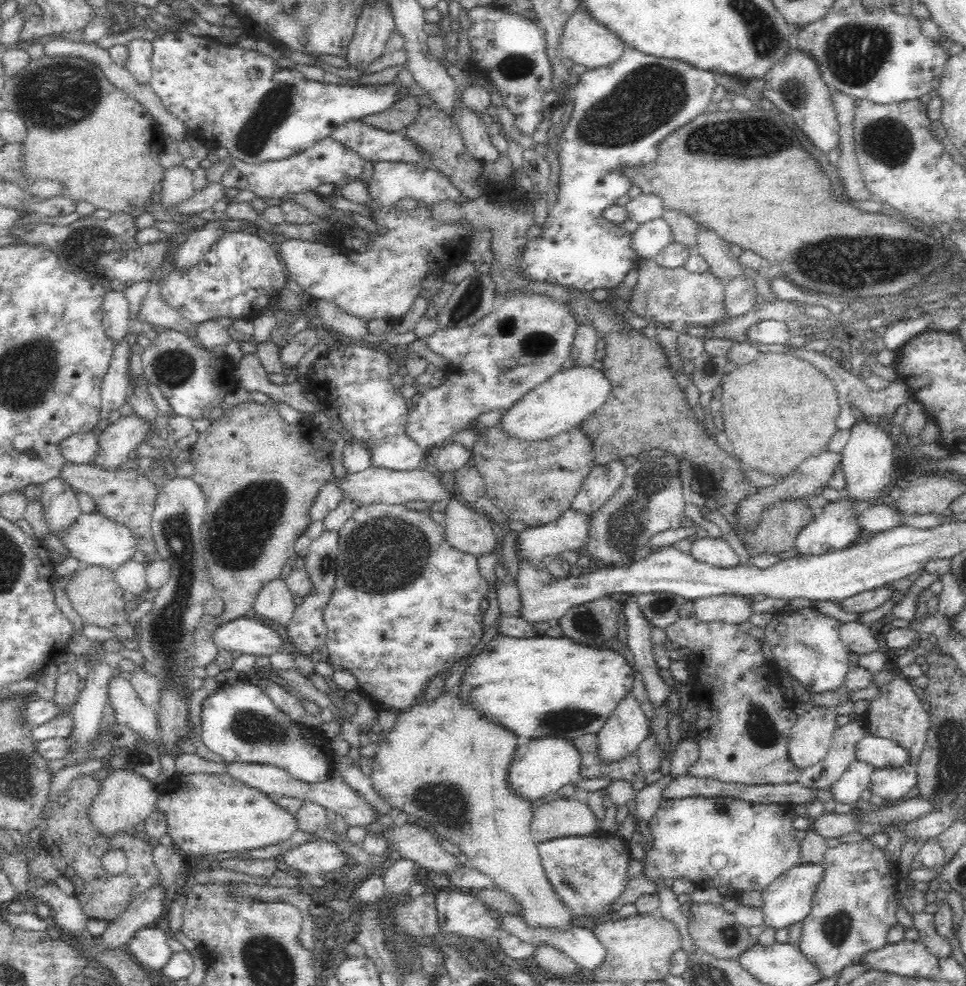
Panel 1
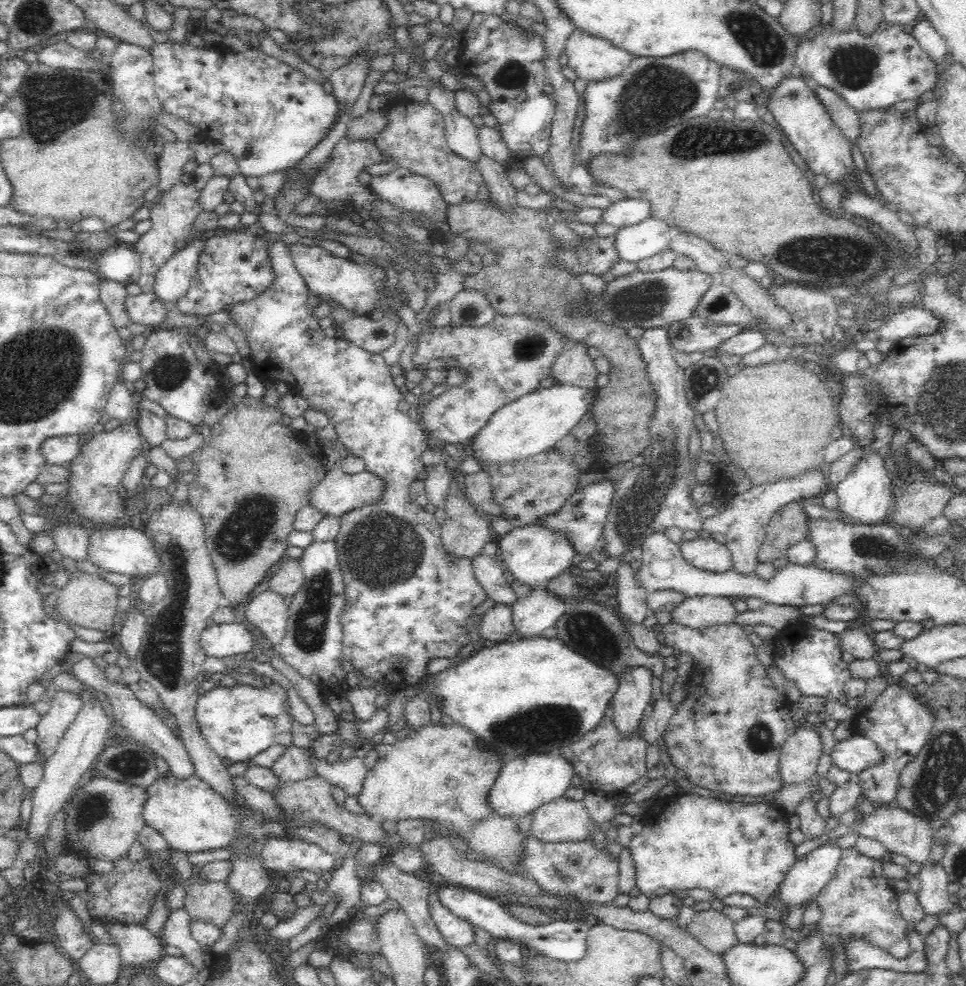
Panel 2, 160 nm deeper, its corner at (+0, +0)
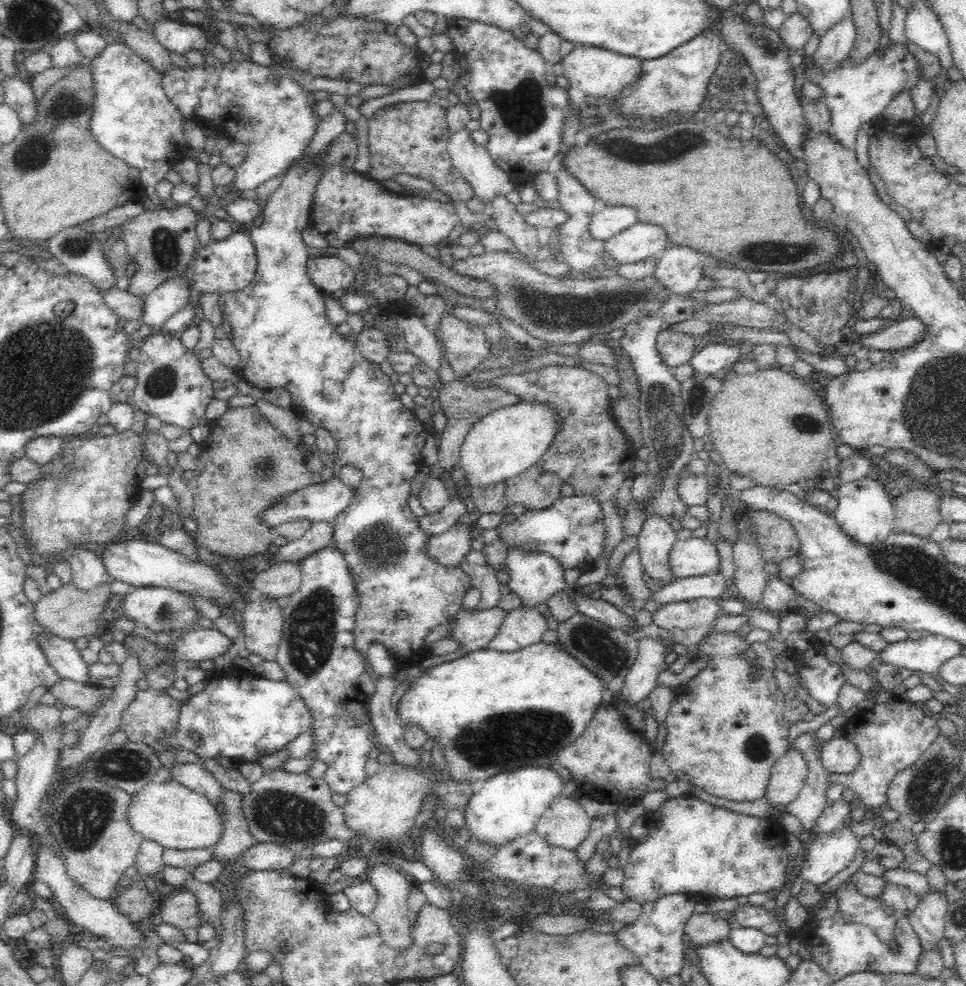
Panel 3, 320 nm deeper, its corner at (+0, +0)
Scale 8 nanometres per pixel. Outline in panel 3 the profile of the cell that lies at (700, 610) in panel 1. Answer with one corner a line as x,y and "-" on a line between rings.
694,598
660,606
652,622
673,634
674,643
692,649
718,622
722,609
721,598

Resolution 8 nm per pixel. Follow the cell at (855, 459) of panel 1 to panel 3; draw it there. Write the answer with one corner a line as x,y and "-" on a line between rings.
860,478
838,487
835,492
838,508
832,514
837,524
855,540
871,543
884,540
893,531
895,511
888,490
876,478

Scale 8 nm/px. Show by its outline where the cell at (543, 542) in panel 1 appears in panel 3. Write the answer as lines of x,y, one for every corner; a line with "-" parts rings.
508,545
504,569
510,574
509,589
523,599
522,605
526,607
538,607
542,603
547,603
554,592
567,588
562,561
552,553
541,549

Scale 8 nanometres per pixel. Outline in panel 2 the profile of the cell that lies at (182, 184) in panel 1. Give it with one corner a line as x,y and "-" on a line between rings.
175,182
163,193
160,193
158,203
150,205
150,220
152,226
150,230
134,244
135,250
141,257
141,276
137,282
142,292
150,292
153,290
156,273
162,265
175,254
176,250
184,248
196,233
192,224
196,217
203,212
197,203
199,190
194,188
190,182

